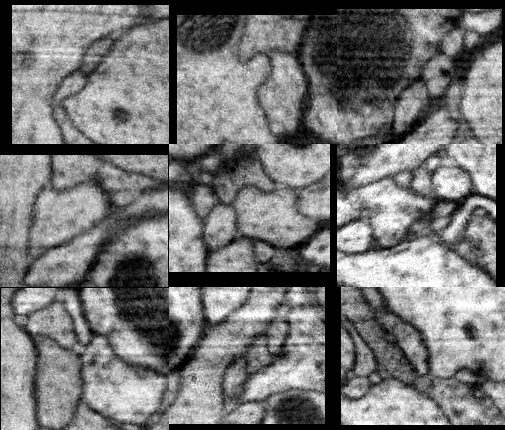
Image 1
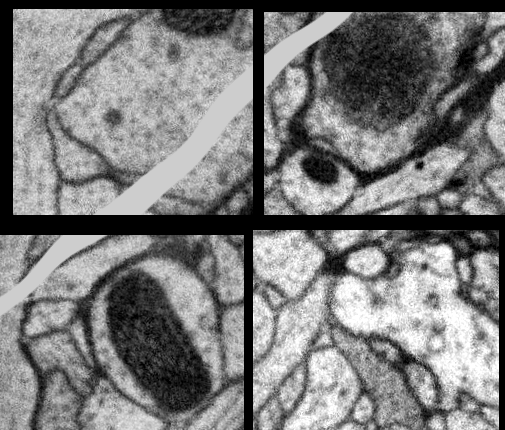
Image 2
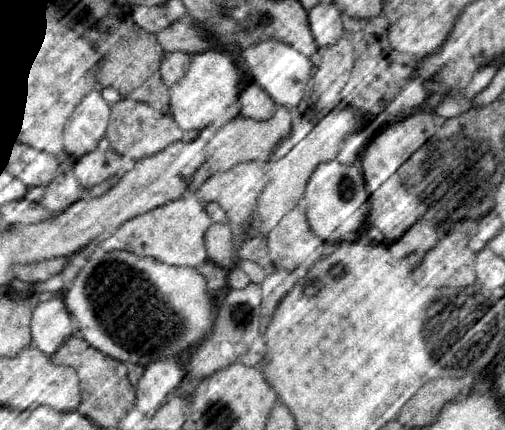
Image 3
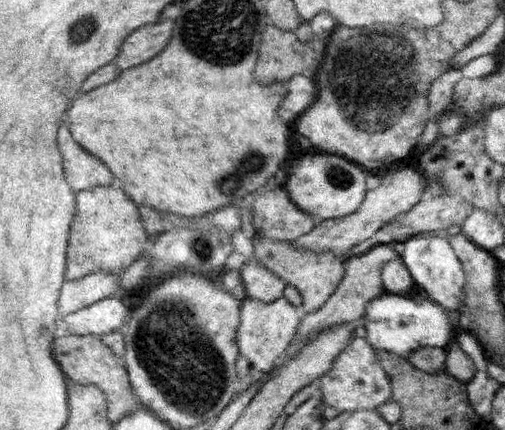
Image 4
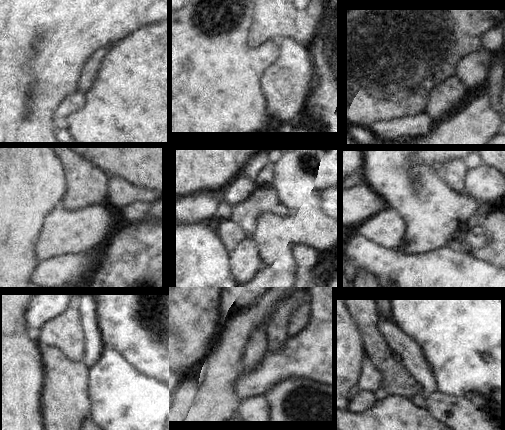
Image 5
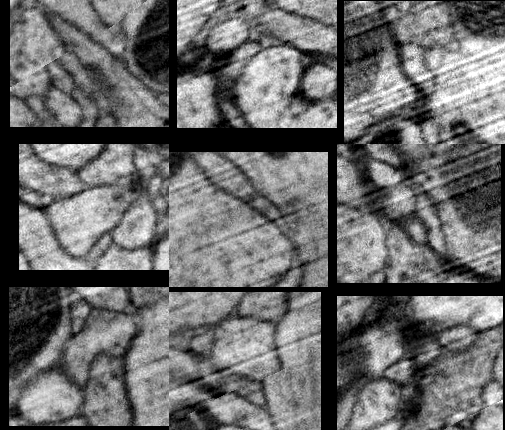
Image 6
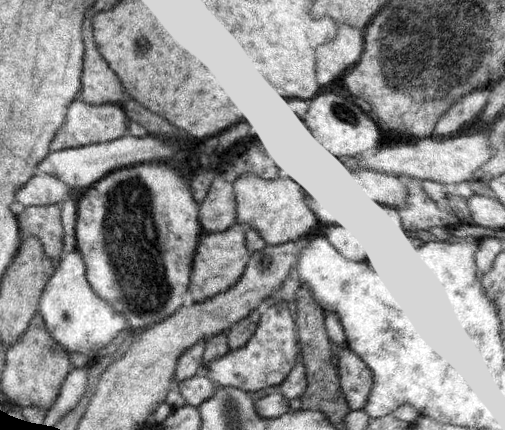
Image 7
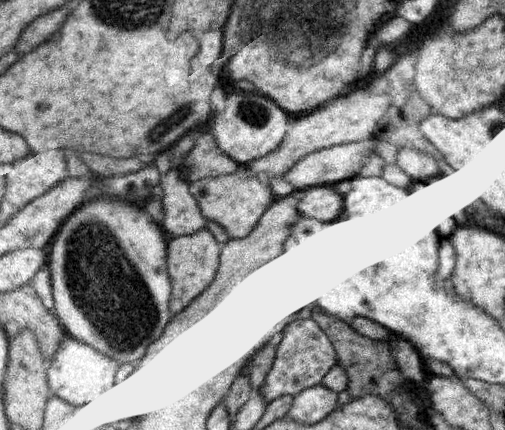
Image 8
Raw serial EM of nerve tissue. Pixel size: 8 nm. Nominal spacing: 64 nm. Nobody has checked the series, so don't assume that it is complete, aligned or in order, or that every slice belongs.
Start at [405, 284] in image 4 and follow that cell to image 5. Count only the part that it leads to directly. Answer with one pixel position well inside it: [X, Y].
[385, 229]

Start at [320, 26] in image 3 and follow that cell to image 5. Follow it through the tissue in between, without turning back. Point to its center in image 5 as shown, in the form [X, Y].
[485, 183]

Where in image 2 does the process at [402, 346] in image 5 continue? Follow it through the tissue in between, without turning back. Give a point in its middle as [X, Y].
[423, 384]

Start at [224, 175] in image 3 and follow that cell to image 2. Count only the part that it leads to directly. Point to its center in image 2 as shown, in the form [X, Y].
[288, 259]

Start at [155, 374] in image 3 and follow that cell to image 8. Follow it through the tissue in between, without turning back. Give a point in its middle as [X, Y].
[20, 268]

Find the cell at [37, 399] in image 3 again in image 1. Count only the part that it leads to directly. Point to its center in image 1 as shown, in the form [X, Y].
[60, 389]

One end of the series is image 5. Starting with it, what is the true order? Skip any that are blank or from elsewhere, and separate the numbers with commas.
5, 1, 7, 2, 8, 6, 4, 3

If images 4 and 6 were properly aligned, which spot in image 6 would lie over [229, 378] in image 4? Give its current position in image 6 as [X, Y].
[134, 51]

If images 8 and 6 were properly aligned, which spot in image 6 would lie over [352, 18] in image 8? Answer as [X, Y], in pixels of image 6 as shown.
[443, 188]

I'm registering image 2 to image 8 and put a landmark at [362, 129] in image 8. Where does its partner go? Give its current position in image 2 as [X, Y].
[430, 187]

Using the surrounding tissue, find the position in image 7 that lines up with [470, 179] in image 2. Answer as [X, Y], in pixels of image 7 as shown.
[480, 184]

